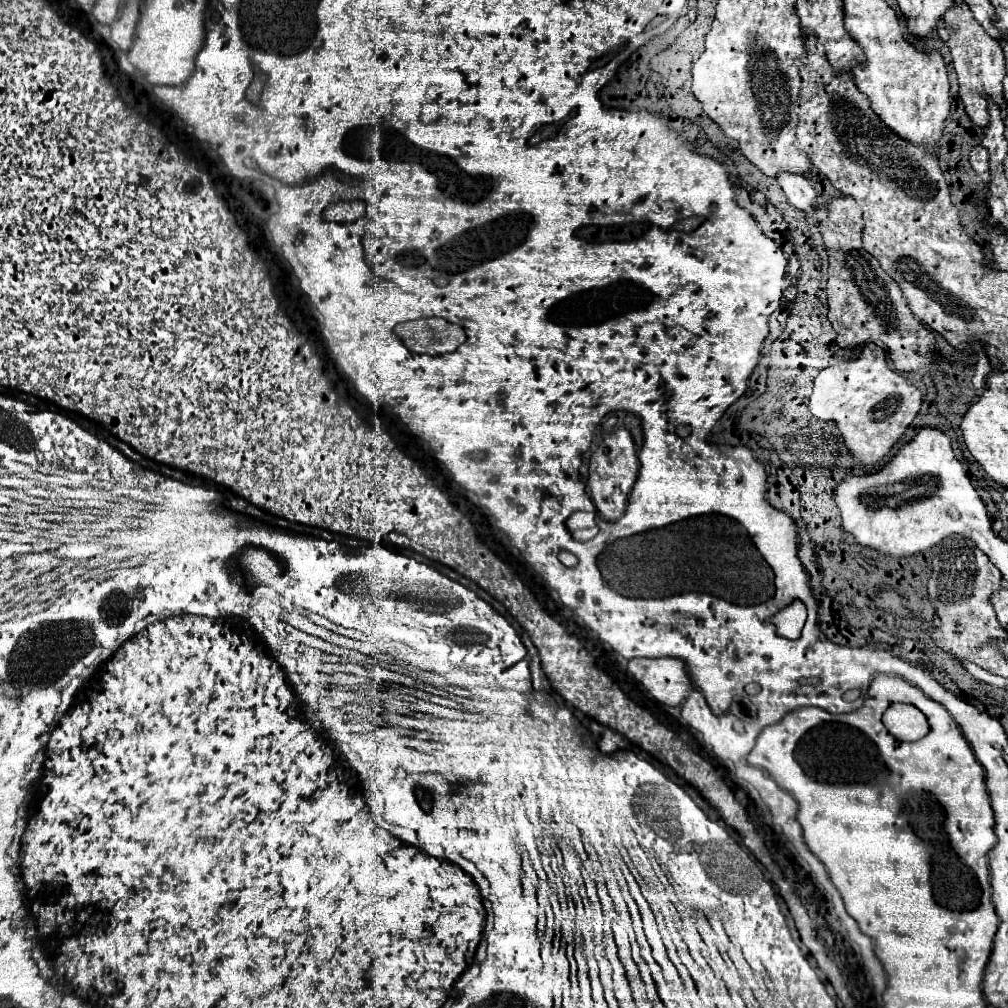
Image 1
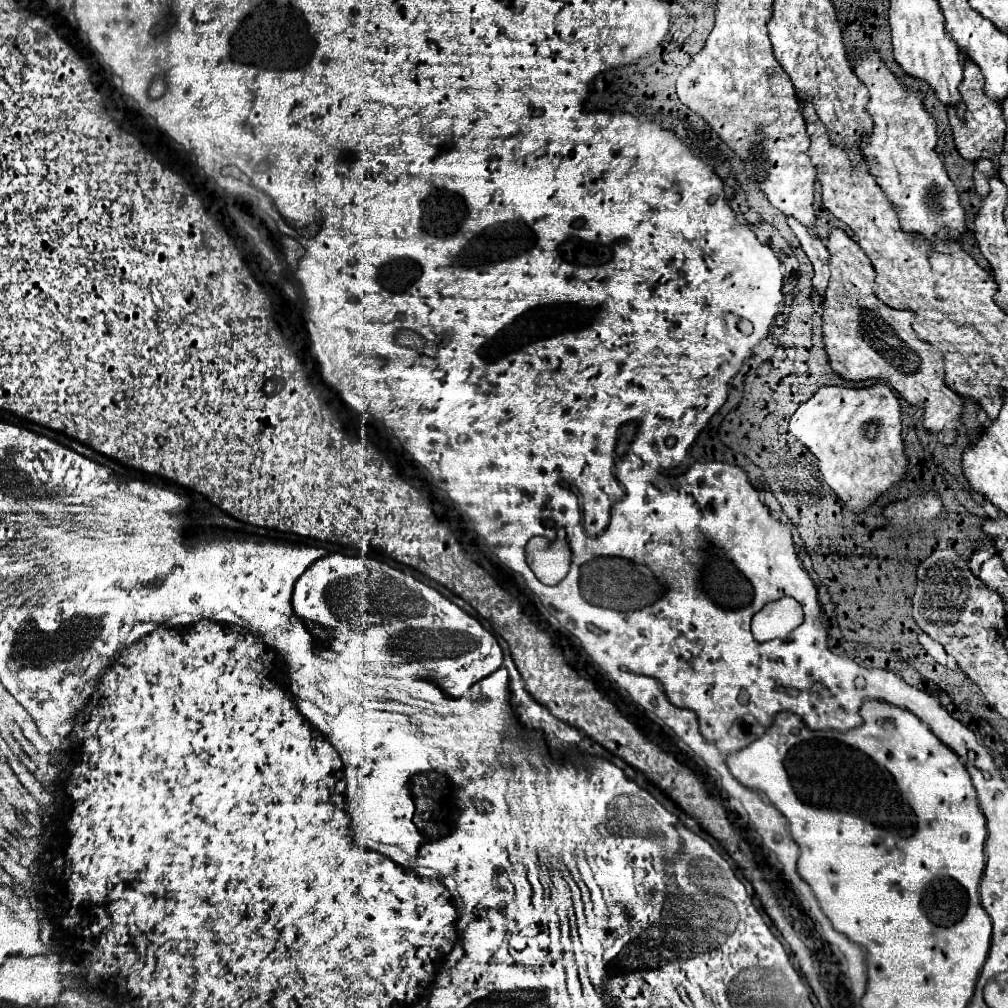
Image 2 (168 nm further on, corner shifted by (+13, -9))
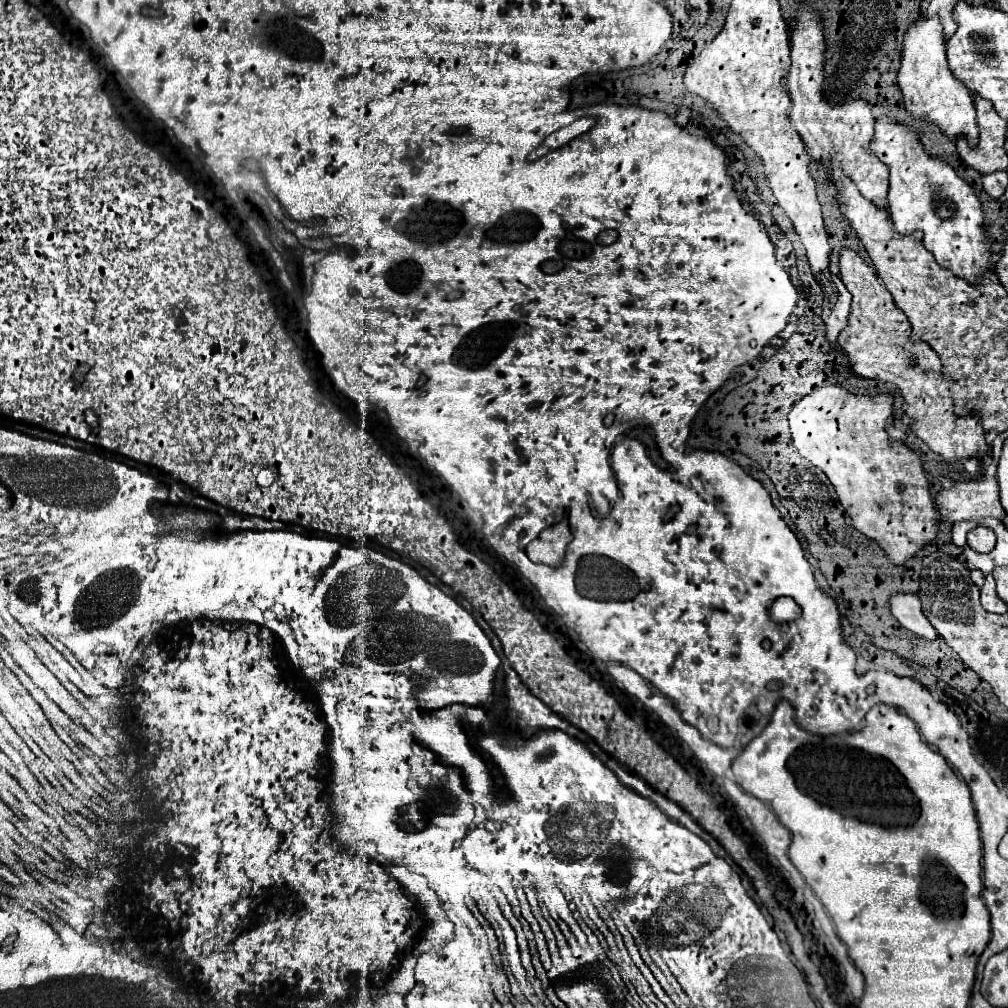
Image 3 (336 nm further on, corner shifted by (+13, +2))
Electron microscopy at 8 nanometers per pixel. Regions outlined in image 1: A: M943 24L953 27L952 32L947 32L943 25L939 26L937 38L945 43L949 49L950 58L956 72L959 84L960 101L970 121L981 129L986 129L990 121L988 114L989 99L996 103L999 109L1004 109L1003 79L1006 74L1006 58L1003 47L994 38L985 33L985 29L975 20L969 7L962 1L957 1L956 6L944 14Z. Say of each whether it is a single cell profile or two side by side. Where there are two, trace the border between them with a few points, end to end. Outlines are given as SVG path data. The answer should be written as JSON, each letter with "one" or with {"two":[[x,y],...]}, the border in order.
{"A":"one"}

